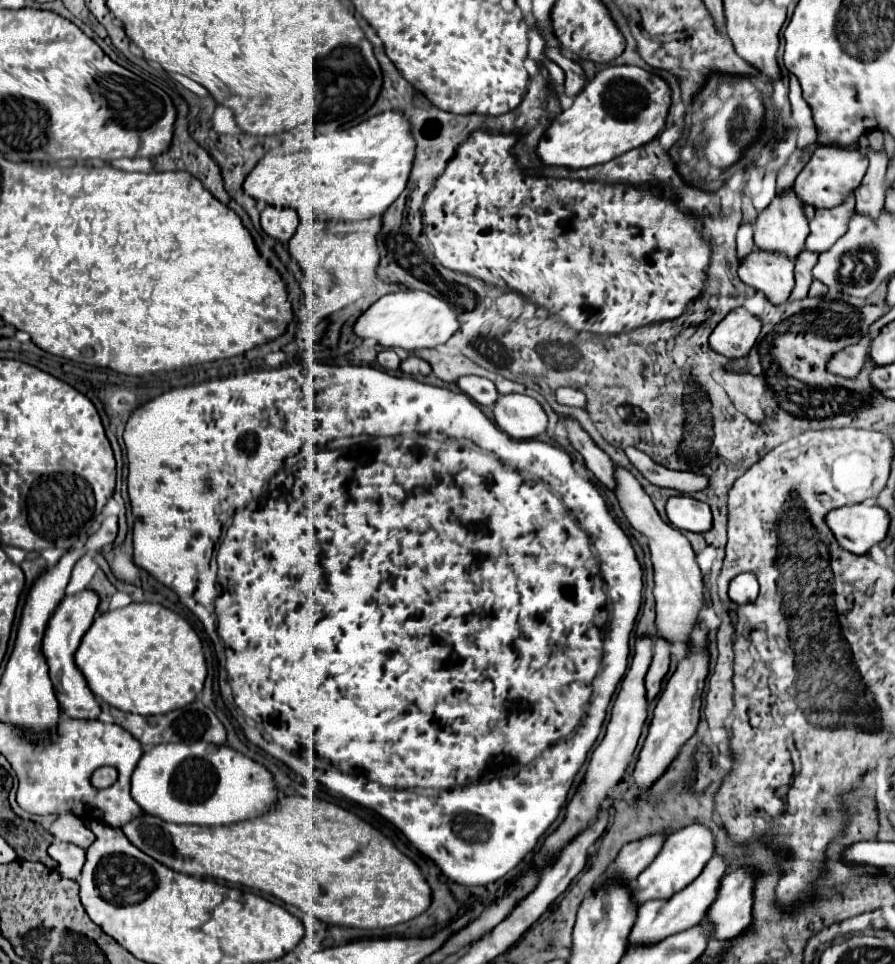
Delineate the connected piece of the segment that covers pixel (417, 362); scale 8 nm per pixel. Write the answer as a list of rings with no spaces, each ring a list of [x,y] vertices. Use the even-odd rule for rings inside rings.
[[[408,356],[408,358],[400,364],[400,370],[402,370],[404,374],[410,374],[410,376],[416,376],[416,374],[428,376],[428,374],[430,374],[430,364],[428,364],[428,362],[424,362],[422,358]]]

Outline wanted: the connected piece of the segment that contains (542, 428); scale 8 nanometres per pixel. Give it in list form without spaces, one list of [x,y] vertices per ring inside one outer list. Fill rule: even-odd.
[[[506,394],[496,400],[492,406],[496,424],[516,440],[538,438],[546,432],[546,412],[542,406],[524,394]]]

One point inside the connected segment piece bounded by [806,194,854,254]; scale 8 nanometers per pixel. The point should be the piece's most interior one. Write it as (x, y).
(828, 224)

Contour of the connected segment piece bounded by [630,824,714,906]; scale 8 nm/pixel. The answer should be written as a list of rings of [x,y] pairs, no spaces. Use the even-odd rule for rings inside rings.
[[[692,824],[692,826],[682,828],[680,832],[670,834],[664,840],[664,846],[662,846],[660,854],[654,858],[654,862],[630,884],[632,900],[640,906],[648,900],[670,898],[672,894],[680,892],[682,888],[686,888],[692,880],[696,880],[700,876],[700,872],[704,870],[704,866],[708,864],[712,854],[714,854],[714,836],[702,824]]]

